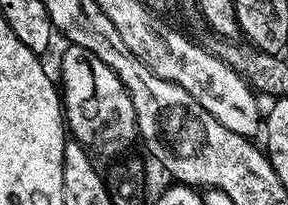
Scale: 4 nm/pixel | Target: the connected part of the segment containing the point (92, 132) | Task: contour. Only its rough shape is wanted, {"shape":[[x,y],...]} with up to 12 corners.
{"shape":[[69,44],[59,91],[68,135],[98,157],[139,136],[115,70]]}

